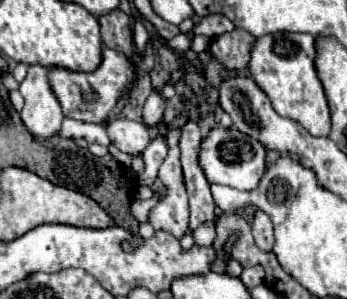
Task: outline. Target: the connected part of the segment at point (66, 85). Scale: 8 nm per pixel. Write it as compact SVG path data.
M103 49L103 61L95 69L95 73L75 73L75 71L57 67L57 69L51 69L51 73L47 73L47 79L65 117L85 121L85 123L101 123L113 111L117 99L125 89L125 83L129 83L133 75L135 73L125 55L113 49Z

